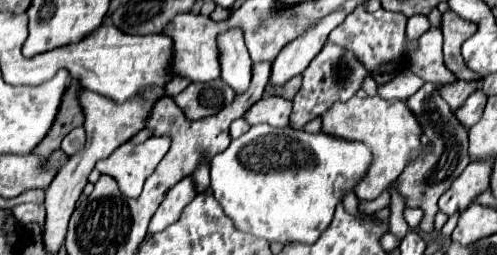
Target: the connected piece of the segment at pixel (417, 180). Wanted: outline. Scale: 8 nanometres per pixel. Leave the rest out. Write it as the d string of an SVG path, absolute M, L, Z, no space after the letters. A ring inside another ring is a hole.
M425 83L421 87L421 91L417 91L417 95L409 97L407 107L411 109L411 113L415 115L415 119L421 125L421 143L423 145L431 143L433 147L427 153L421 153L417 159L409 161L409 165L405 167L401 177L397 179L397 189L401 191L401 195L405 195L407 207L423 209L425 215L421 219L421 231L431 233L435 213L439 211L439 207L437 207L439 197L449 189L453 179L457 179L457 175L461 175L461 171L471 161L469 151L467 151L469 131L457 121L457 117L453 115L449 105L443 101L443 97L439 95L439 91L433 83Z

